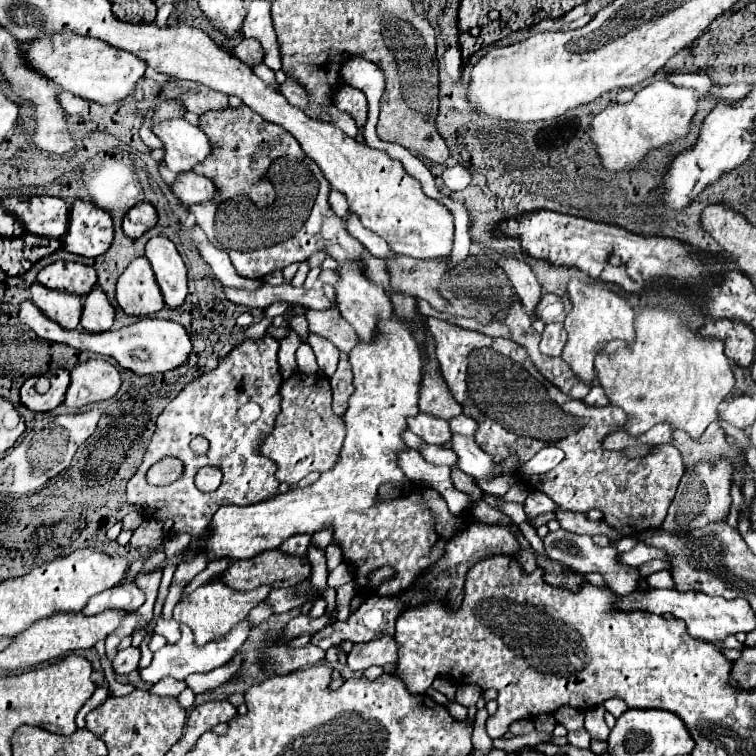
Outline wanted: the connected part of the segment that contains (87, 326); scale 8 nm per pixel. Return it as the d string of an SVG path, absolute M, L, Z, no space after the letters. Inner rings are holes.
M100 286L94 288L94 294L88 294L84 298L84 312L82 312L82 328L86 332L104 332L110 330L114 322L114 308L108 302L106 294L100 290Z

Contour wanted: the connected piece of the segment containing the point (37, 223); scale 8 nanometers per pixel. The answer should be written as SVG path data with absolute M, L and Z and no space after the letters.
M32 196L28 200L24 198L6 198L2 204L20 218L24 228L32 234L42 234L46 238L60 238L68 230L68 218L70 218L70 204L60 200L60 198L50 198L50 196Z

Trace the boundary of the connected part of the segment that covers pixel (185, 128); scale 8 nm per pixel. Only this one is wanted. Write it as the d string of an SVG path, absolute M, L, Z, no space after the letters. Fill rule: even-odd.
M170 118L152 124L152 132L164 144L164 164L172 172L192 170L210 154L210 142L198 126L192 126L184 118Z

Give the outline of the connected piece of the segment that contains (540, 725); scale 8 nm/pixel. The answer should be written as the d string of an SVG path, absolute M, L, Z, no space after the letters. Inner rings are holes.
M553 714L541 715L535 720L535 729L540 732L552 733L556 725Z

